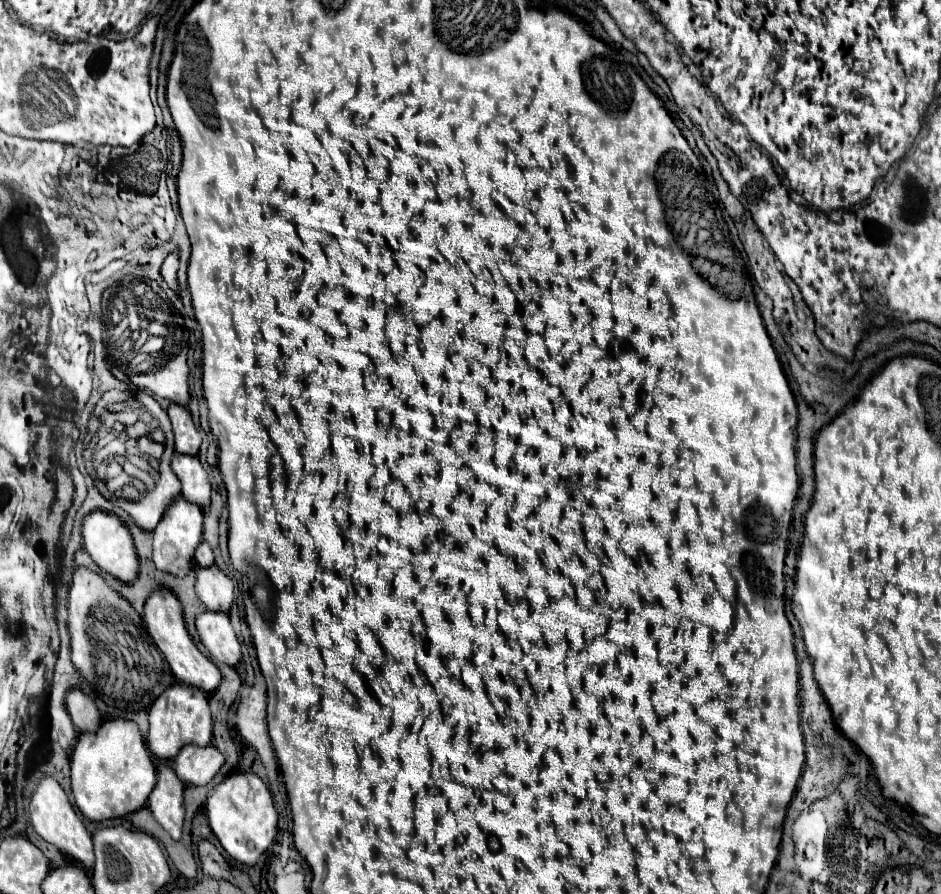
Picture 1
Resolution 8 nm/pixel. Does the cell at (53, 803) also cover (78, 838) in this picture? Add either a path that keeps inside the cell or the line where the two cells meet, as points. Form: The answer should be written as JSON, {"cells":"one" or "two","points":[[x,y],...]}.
{"cells":"one","points":[[76,836]]}

